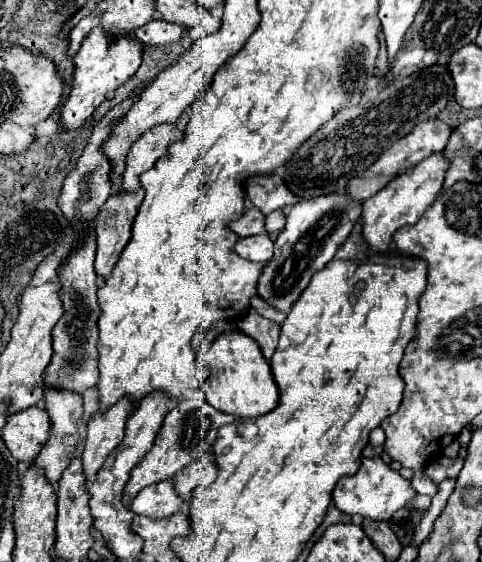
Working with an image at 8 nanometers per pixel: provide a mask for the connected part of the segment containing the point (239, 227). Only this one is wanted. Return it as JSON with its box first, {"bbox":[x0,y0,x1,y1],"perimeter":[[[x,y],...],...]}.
{"bbox":[228,207,266,237],"perimeter":[[[256,207],[244,211],[240,219],[236,219],[236,221],[232,221],[228,225],[230,225],[230,231],[236,233],[238,237],[250,237],[250,235],[266,233],[266,229],[264,229],[264,215]]]}

